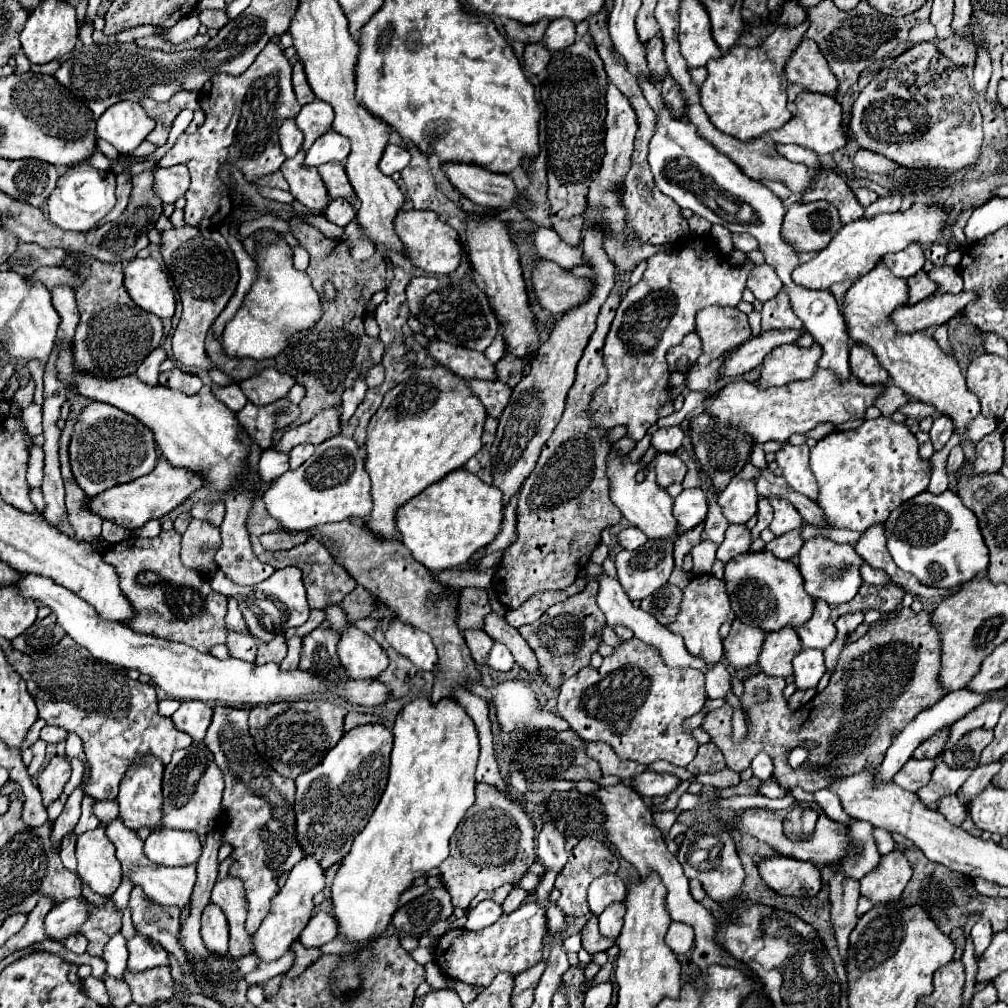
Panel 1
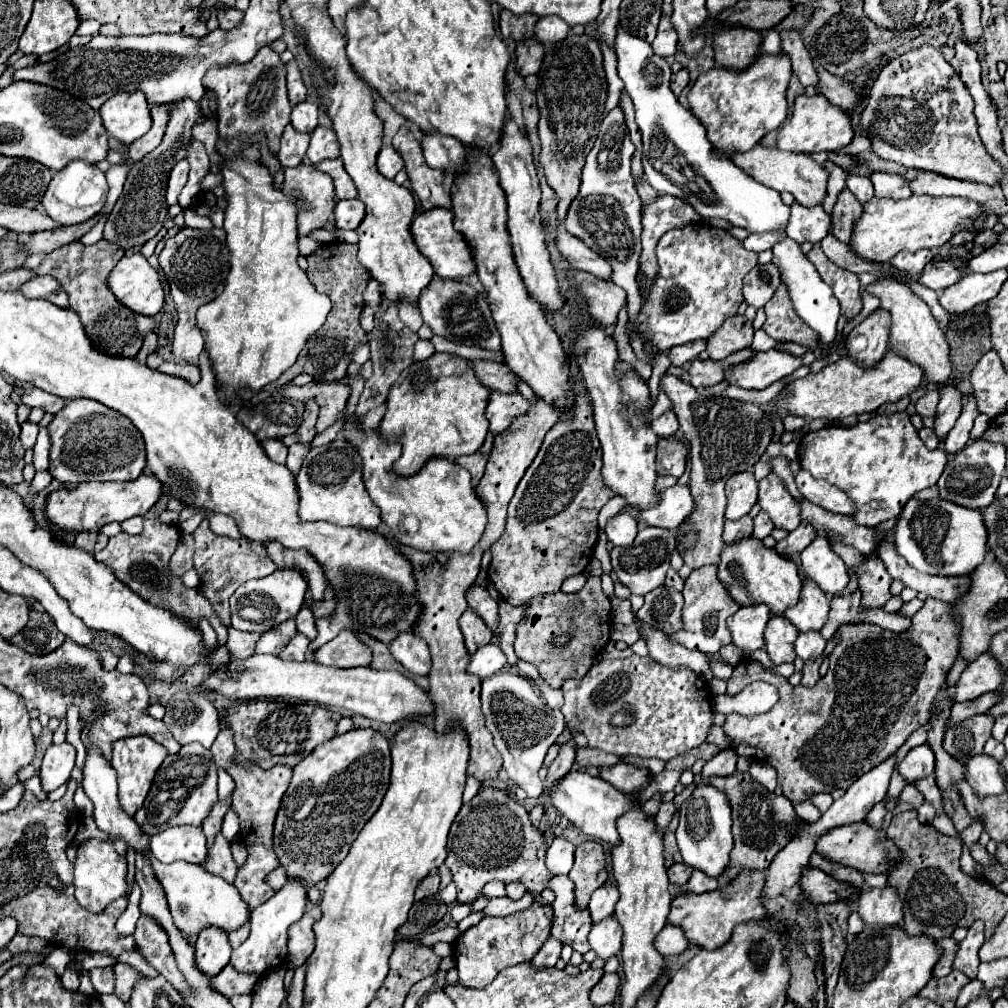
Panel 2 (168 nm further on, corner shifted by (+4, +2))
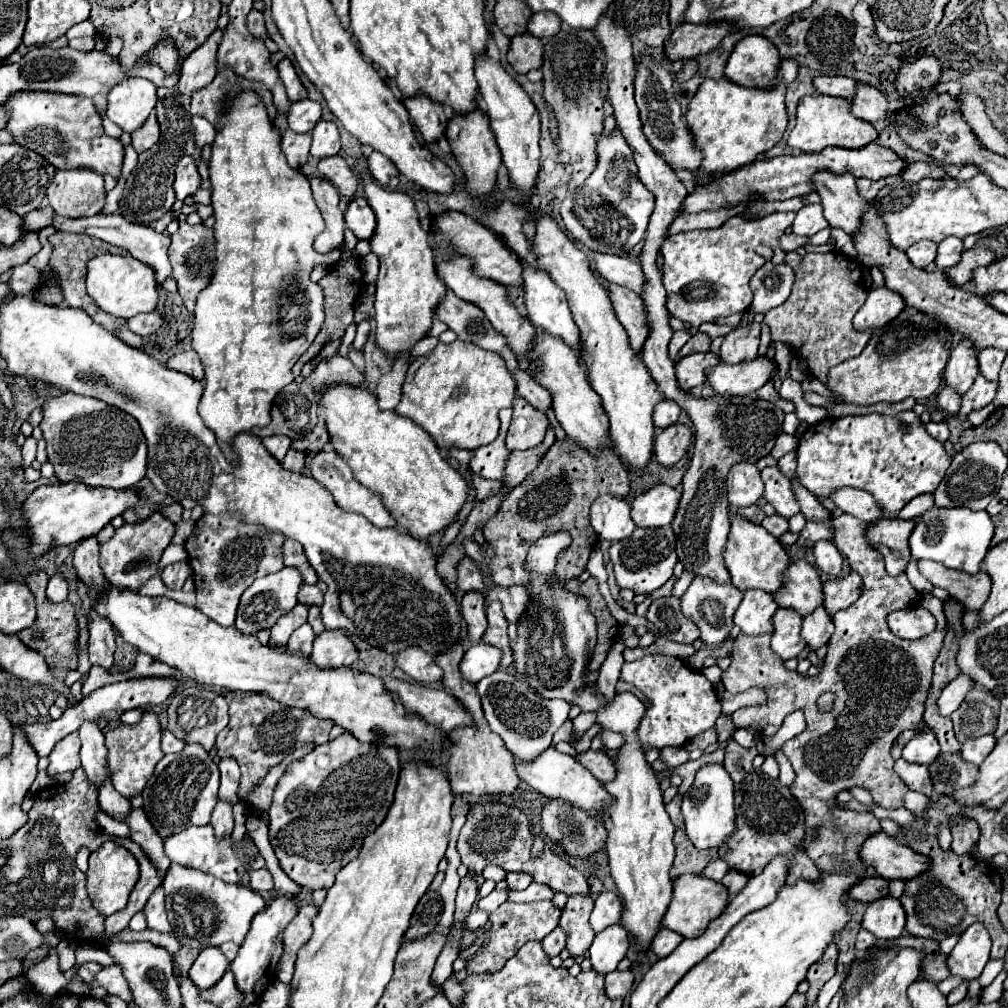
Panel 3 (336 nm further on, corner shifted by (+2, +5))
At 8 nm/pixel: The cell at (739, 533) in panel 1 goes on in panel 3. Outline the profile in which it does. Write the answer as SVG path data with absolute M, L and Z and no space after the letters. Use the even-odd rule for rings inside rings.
M752 504L752 506L748 506L748 508L740 508L738 510L738 514L742 514L742 516L746 516L748 520L752 520L754 524L760 524L762 520L764 520L764 510L758 506L758 504Z

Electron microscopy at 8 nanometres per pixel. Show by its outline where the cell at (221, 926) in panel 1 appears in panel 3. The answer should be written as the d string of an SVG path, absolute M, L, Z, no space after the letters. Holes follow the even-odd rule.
M206 948L200 952L196 962L190 968L190 980L198 986L198 990L212 988L228 970L228 962L218 948Z

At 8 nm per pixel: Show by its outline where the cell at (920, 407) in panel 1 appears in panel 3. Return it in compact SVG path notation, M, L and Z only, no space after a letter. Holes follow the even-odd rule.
M946 386L946 388L940 390L940 394L938 394L936 400L938 400L938 406L940 406L942 410L946 410L946 412L950 412L950 414L958 414L958 410L960 410L960 402L962 402L962 396L960 396L954 388Z

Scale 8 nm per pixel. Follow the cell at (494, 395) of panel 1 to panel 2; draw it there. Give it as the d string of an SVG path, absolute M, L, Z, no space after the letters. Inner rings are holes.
M492 391L486 405L486 419L490 421L490 431L496 435L510 427L516 415L526 413L528 401L520 393L498 393Z

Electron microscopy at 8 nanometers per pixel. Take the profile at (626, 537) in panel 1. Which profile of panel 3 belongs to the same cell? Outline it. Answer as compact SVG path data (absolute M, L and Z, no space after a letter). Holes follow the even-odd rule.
M606 494L594 500L590 508L590 522L594 532L602 540L610 540L610 542L628 538L636 528L636 524L630 518L628 500L612 494Z

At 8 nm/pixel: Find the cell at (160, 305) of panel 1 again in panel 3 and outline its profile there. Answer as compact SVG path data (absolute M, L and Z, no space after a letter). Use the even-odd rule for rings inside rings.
M98 254L88 262L88 294L94 302L108 314L118 318L132 318L142 312L152 312L158 304L158 284L152 280L152 268L144 268L132 256L114 256L114 254Z

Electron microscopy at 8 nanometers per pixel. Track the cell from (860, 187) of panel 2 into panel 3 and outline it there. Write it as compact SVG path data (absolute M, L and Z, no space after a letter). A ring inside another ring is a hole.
M858 178L856 180L856 186L858 186L860 196L864 196L868 200L874 200L876 194L880 192L880 188L886 186L886 180L866 180L866 178Z

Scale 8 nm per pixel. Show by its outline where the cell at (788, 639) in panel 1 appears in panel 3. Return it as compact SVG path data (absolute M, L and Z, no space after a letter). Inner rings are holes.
M778 608L772 622L774 622L772 650L784 660L798 656L806 648L806 642L800 638L802 616L792 612L792 608Z

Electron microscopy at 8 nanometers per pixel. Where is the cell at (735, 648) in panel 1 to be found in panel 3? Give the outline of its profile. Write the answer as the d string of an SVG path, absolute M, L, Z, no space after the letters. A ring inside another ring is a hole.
M746 590L744 598L734 614L734 624L740 626L744 634L764 634L772 632L770 618L778 610L774 596L764 590Z

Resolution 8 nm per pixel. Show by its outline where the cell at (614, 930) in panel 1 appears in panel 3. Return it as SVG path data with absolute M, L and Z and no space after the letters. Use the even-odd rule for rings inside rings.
M614 924L612 928L606 928L604 932L596 934L596 938L588 950L592 968L600 974L608 974L608 972L616 970L618 962L626 956L628 948L630 948L630 938L628 938L628 932L624 930L624 926Z

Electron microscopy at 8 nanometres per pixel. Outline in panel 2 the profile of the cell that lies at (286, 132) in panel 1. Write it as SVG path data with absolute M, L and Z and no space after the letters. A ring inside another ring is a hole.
M288 125L284 129L282 143L280 143L280 153L278 153L278 159L280 159L282 167L300 165L304 161L304 155L306 155L306 149L308 149L308 141L310 141L308 133L298 133L292 125Z

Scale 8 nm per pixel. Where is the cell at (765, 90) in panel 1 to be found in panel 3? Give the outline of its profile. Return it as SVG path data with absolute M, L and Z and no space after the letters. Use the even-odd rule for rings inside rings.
M726 78L704 80L696 96L688 104L686 124L694 136L696 148L702 152L702 162L698 166L706 176L728 174L746 164L752 164L758 154L774 148L788 124L784 106L786 88L776 82L770 90L752 90L732 84Z

